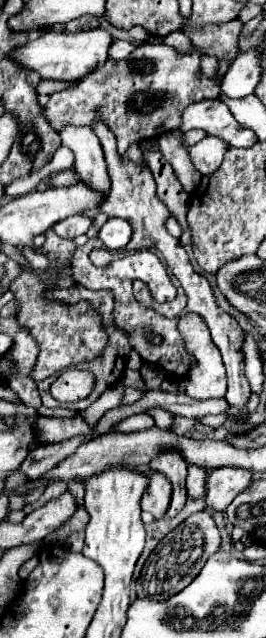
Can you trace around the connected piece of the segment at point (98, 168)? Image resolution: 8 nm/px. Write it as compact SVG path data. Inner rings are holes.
M65 126L61 132L61 142L75 154L75 170L81 174L81 180L95 190L103 190L101 194L109 194L109 174L103 158L103 150L99 138L93 134L89 126L75 128Z

